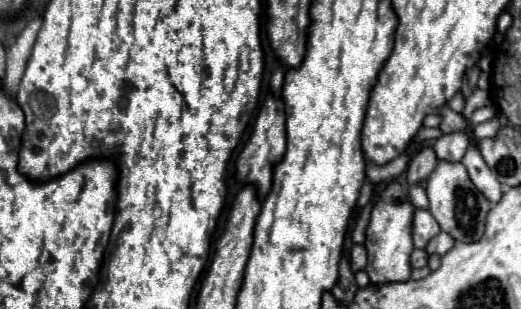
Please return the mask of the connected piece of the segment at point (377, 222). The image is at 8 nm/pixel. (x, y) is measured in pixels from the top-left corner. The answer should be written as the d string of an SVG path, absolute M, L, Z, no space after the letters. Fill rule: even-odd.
M399 182L387 184L387 188L379 194L379 200L373 206L371 220L367 226L367 252L369 252L369 262L367 262L367 274L373 284L385 284L385 282L399 282L399 280L409 280L411 276L411 252L413 252L413 212L415 206L411 204L405 188Z

